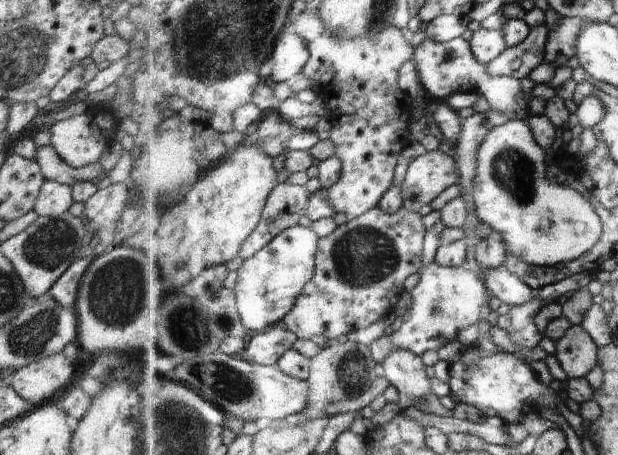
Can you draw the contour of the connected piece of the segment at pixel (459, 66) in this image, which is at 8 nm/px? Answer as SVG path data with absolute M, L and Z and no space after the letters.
M462 36L448 42L426 39L416 47L414 63L421 83L438 99L447 100L455 94L476 92L483 95L491 107L503 112L510 120L527 120L531 117L529 97L523 82L517 78L493 76L473 51L471 42Z

